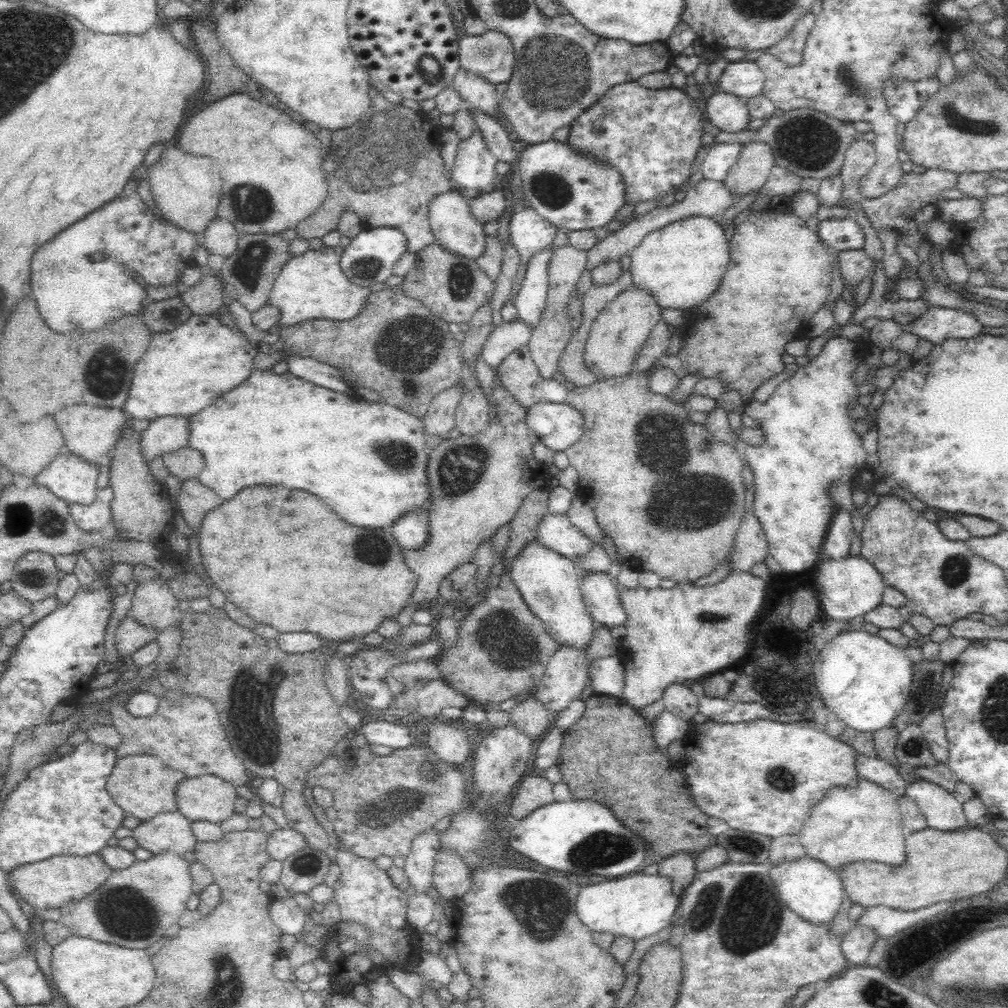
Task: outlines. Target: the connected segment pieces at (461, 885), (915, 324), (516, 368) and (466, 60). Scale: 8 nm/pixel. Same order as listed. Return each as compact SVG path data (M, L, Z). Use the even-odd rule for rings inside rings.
M438 846L434 861L436 864L432 872L432 886L443 899L455 899L468 892L472 870L453 848Z
M930 306L917 319L904 325L903 330L914 333L916 336L924 338L924 340L928 340L928 342L932 342L933 345L938 345L944 342L944 340L950 340L952 338L972 338L972 336L976 336L978 333L982 332L983 327L983 324L978 321L974 315L962 311L962 309Z
M526 345L508 354L495 369L495 374L497 381L504 385L524 408L528 409L532 404L543 400L543 378L530 359Z
M487 30L480 35L462 34L459 39L459 61L462 68L478 74L492 85L508 83L516 63L516 52L511 40L501 32Z

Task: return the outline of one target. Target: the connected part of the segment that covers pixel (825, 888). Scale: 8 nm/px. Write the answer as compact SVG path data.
M808 855L800 860L784 860L780 864L770 866L769 875L778 889L782 902L800 918L812 924L829 924L838 914L842 897L845 895L844 885L838 871L824 862L814 860Z

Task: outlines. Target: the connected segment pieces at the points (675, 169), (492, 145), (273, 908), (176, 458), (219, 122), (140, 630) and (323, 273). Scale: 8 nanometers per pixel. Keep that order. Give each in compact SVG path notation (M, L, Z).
M637 81L616 84L569 124L567 142L574 151L607 162L618 169L625 184L626 203L658 201L665 198L666 194L682 188L684 180L690 176L692 162L702 147L701 136L704 131L697 101L674 86L650 90Z
M471 109L471 114L473 114L477 128L481 131L489 151L498 161L508 162L515 168L517 152L513 148L512 140L509 140L507 130L504 130L494 117L488 116L480 110Z
M286 895L269 902L268 914L282 934L296 936L306 926L308 911L298 905L294 897Z
M189 446L162 455L162 460L169 474L177 476L182 482L197 478L205 467L202 453Z
M246 94L226 96L194 114L180 130L178 144L188 154L210 156L220 164L224 182L217 217L230 221L239 233L276 234L295 227L300 221L314 214L328 194L328 183L322 170L323 162L320 156L322 148L318 138L290 116Z
M126 616L115 633L115 647L119 656L128 656L138 648L146 646L157 637L158 631L134 621L134 617Z
M340 245L319 249L308 249L299 255L292 255L282 267L274 281L267 304L279 310L276 327L292 326L304 320L318 319L350 320L365 307L367 298L372 294L370 286L358 286L350 282L340 266L340 257L345 248Z

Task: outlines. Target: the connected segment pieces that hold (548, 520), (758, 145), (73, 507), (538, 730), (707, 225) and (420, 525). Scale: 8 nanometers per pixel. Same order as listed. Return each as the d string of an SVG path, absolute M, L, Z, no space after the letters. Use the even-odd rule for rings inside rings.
M546 512L536 526L535 538L539 544L570 560L586 555L593 546L590 537L578 531L566 514Z
M760 141L744 145L738 155L736 164L728 170L722 183L730 193L740 196L759 191L770 176L775 165L771 147Z
M109 485L95 492L94 502L90 504L69 504L69 511L74 522L88 532L99 531L110 524L111 500L113 490Z
M531 693L522 697L510 711L509 722L534 739L542 737L551 727L553 717Z
M692 216L647 234L631 252L633 286L649 290L660 308L689 310L718 288L730 260L729 228L715 218Z
M420 509L402 513L391 527L402 549L422 549L426 546L427 524L427 512Z

